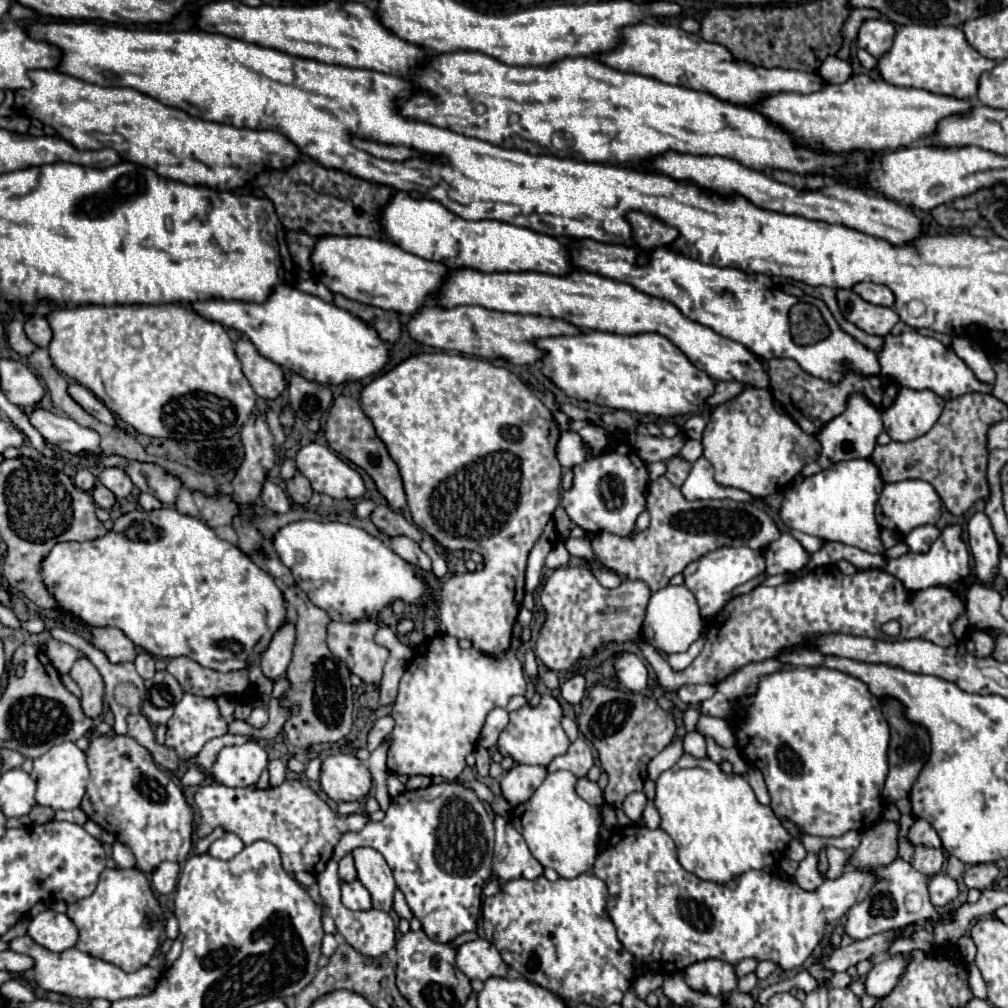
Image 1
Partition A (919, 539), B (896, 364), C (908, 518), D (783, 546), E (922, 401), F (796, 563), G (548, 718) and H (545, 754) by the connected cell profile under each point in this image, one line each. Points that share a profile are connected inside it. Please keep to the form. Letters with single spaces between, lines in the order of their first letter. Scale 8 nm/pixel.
A
B
C
D F
E
G H

